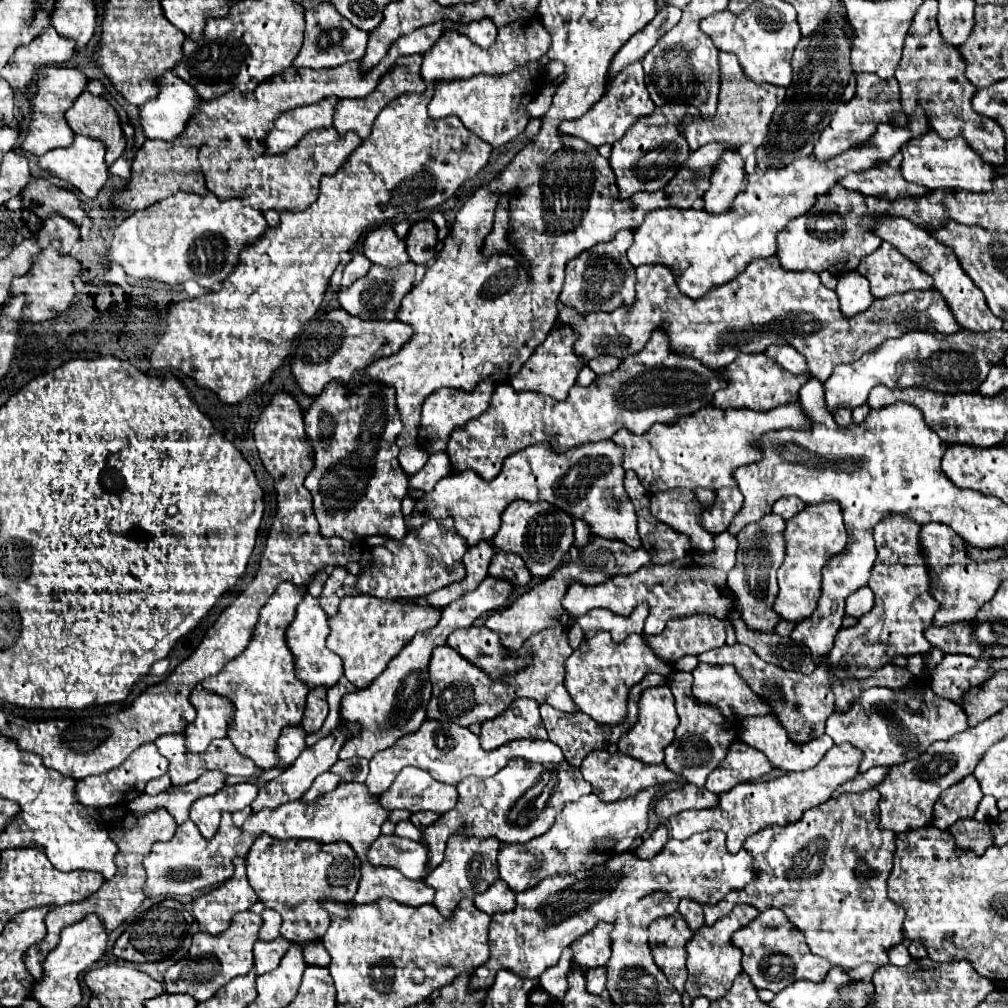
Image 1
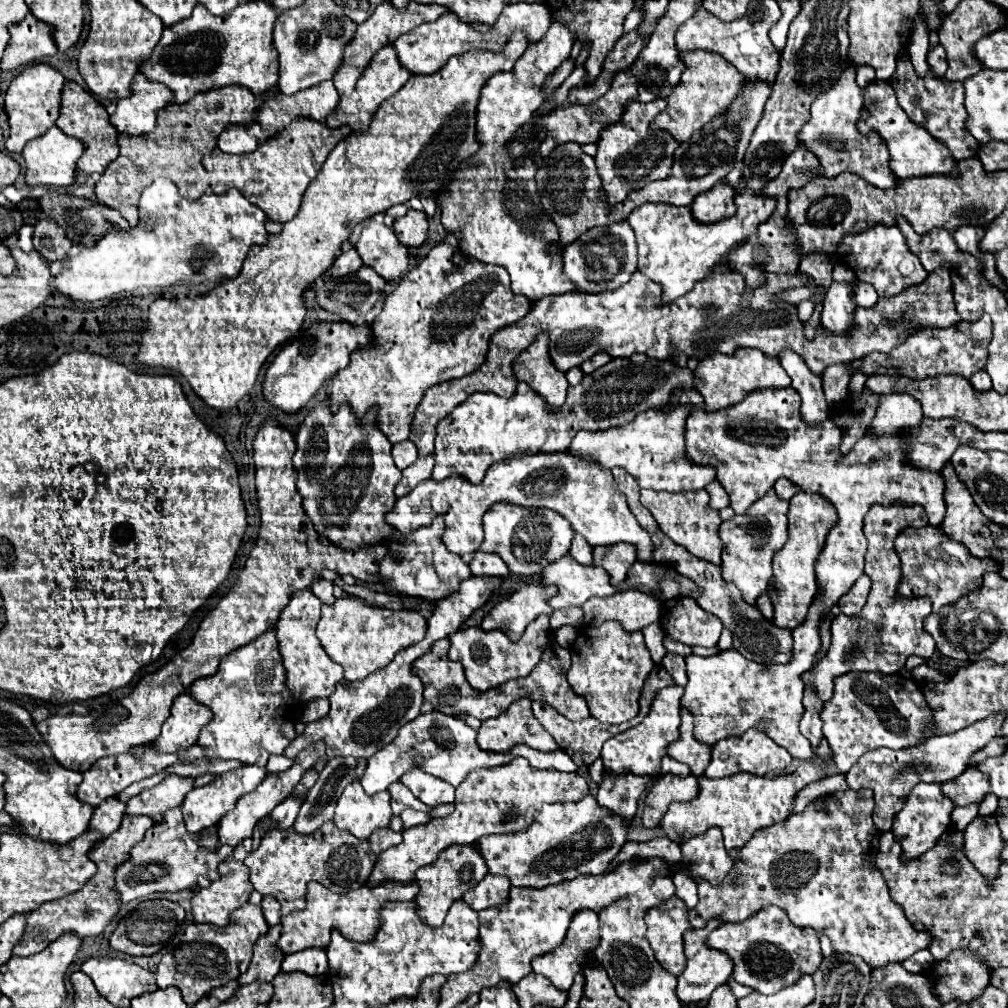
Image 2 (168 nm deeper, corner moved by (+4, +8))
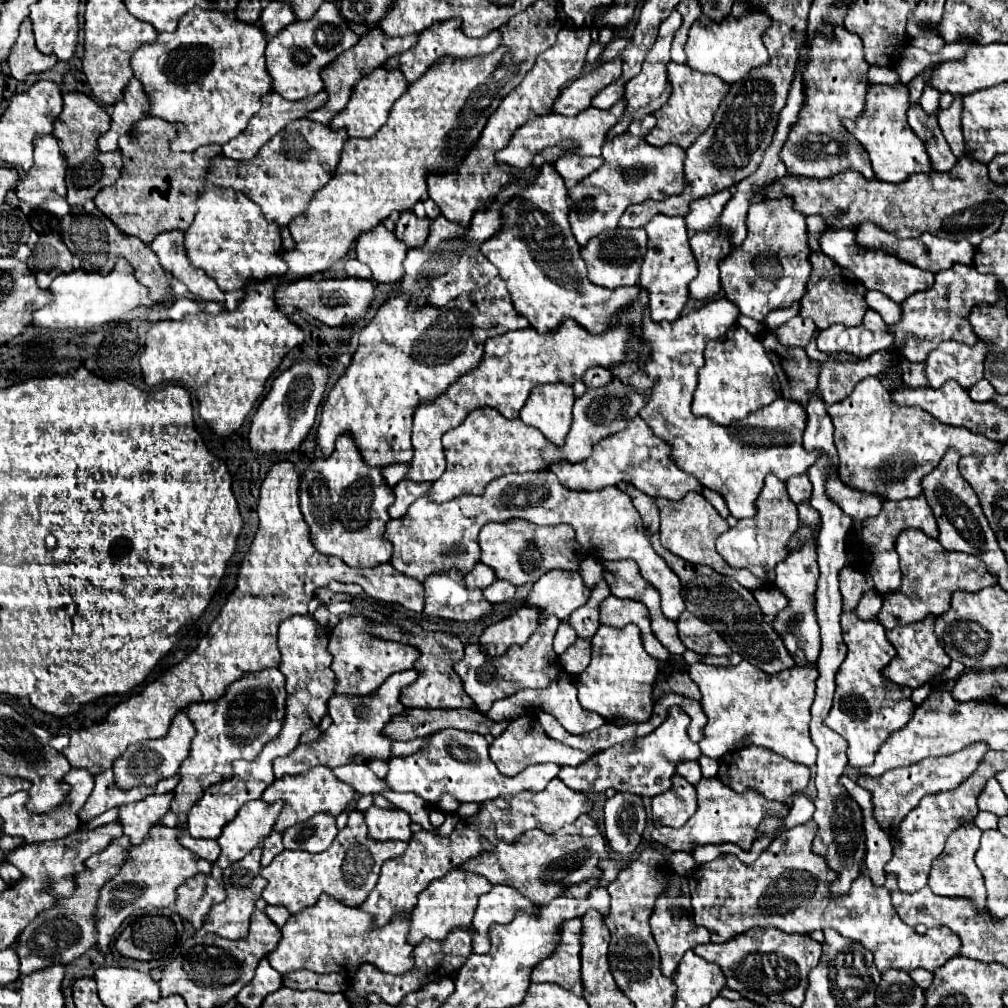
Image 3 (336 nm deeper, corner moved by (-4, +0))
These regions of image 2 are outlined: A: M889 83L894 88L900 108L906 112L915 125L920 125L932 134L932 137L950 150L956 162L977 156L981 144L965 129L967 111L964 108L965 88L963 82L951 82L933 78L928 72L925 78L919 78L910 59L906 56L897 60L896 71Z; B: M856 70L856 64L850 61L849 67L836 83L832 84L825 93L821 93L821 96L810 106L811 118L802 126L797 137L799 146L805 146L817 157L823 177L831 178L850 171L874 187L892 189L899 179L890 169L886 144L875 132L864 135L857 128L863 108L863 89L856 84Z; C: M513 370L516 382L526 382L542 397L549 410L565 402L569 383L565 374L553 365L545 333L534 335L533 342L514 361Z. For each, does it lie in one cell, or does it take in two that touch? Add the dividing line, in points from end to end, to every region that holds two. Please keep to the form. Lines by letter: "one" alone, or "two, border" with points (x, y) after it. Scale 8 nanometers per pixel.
A: one
B: one
C: one

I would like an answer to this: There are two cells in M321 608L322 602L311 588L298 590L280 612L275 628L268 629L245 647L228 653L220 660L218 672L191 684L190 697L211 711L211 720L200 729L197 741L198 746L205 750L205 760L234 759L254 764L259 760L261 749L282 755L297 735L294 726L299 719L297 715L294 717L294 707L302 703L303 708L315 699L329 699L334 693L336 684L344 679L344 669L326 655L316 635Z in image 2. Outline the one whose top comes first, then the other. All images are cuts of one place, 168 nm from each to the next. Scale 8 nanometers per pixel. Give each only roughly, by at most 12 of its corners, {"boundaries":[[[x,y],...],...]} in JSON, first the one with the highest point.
{"boundaries":[[[298,590],[275,626],[286,687],[302,708],[344,669],[315,632],[322,602]],[[275,628],[225,655],[190,697],[205,760],[285,752],[297,705]]]}

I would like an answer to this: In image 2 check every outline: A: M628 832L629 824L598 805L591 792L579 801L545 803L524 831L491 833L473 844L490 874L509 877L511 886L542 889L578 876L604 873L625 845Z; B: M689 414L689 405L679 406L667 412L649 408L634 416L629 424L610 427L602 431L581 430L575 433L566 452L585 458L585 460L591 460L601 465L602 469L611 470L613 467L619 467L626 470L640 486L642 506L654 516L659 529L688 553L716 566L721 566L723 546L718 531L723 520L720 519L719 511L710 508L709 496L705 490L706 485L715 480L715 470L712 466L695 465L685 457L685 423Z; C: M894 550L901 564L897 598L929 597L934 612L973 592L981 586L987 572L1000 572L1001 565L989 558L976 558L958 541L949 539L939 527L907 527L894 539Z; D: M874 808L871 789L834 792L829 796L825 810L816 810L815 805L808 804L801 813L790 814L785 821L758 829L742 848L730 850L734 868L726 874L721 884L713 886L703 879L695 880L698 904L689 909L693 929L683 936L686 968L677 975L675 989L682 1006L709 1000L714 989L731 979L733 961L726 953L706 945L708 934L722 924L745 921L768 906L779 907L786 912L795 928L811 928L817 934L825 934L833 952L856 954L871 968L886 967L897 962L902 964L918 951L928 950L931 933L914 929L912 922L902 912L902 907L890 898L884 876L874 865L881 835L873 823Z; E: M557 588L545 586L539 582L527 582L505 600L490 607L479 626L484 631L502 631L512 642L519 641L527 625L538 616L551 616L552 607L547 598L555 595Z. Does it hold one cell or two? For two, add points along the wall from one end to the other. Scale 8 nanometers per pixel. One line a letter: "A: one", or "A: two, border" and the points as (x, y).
A: one
B: two, border (641, 488), (652, 488), (655, 491), (669, 492), (704, 489)
C: one
D: two, border (722, 923), (717, 918), (713, 918), (703, 927), (693, 928)
E: one

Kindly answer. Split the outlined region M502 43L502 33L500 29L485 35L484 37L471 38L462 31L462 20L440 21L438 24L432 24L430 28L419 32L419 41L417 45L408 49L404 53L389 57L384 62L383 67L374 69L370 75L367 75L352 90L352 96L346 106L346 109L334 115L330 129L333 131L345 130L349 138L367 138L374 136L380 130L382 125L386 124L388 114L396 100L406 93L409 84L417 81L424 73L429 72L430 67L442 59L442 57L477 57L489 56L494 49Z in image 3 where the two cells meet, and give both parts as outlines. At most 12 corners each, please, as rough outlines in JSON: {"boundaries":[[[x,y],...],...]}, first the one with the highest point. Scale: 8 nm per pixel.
{"boundaries":[[[462,20],[440,21],[419,32],[417,45],[383,66],[408,84],[442,57],[489,56],[500,29],[471,38]],[[378,67],[352,90],[330,129],[374,136],[409,84]]]}

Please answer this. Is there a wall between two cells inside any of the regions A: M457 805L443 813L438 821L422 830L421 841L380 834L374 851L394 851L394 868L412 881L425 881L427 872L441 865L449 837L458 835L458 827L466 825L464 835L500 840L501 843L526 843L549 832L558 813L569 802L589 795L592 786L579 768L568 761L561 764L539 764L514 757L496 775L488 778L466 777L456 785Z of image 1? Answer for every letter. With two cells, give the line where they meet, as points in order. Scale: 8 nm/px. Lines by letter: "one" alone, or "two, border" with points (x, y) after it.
A: two, border (420, 841), (426, 846), (429, 853), (426, 861), (427, 871)

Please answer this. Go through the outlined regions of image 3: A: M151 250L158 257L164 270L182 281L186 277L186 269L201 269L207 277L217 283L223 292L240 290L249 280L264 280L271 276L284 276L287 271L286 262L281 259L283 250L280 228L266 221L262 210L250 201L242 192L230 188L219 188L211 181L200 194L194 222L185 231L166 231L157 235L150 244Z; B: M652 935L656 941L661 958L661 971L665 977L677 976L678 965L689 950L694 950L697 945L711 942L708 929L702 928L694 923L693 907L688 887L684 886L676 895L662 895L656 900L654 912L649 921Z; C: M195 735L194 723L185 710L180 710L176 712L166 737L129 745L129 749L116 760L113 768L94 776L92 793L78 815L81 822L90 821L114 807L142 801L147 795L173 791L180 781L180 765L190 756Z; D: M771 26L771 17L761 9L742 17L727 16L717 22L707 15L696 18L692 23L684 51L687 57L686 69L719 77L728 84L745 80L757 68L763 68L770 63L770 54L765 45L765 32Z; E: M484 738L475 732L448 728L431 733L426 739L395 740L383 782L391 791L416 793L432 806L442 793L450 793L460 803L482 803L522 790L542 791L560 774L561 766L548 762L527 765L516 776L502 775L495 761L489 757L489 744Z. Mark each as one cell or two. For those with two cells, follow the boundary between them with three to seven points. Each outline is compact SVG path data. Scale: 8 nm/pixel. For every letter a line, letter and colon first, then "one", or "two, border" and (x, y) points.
A: two, border (183, 232), (182, 244), (185, 257), (194, 267)
B: one
C: two, border (113, 768), (113, 778), (122, 787), (140, 783), (153, 784), (178, 772)
D: one
E: two, border (426, 739), (418, 750), (407, 755), (393, 756)

